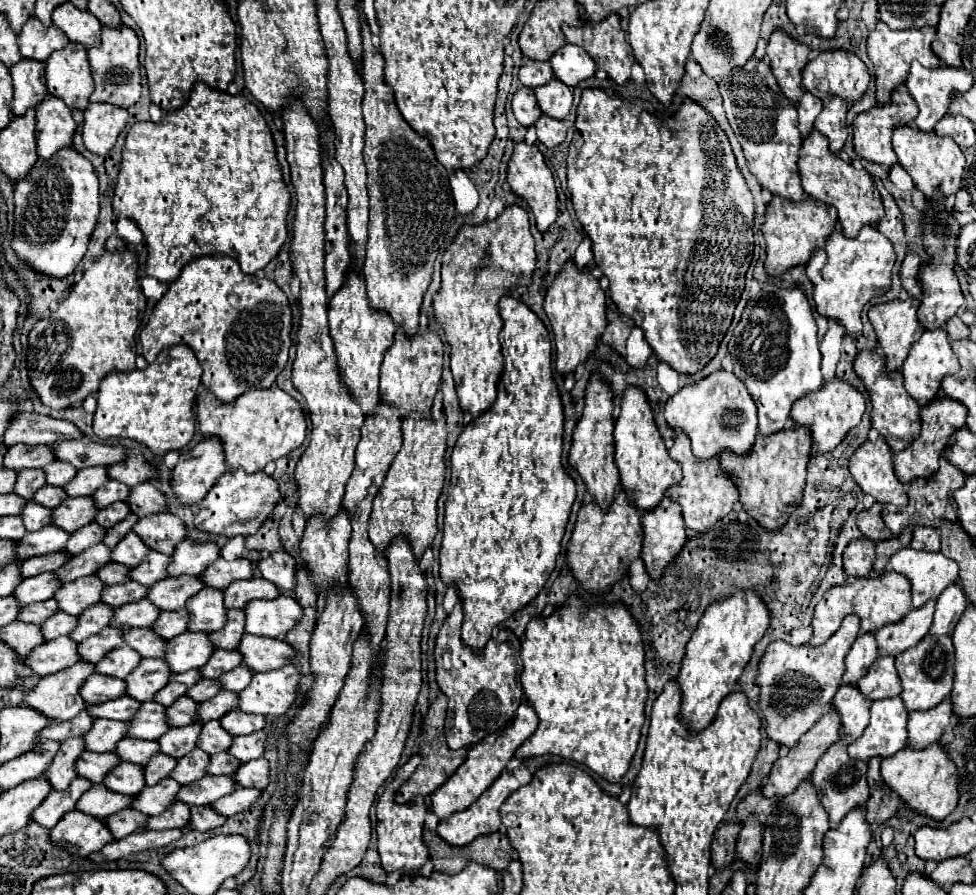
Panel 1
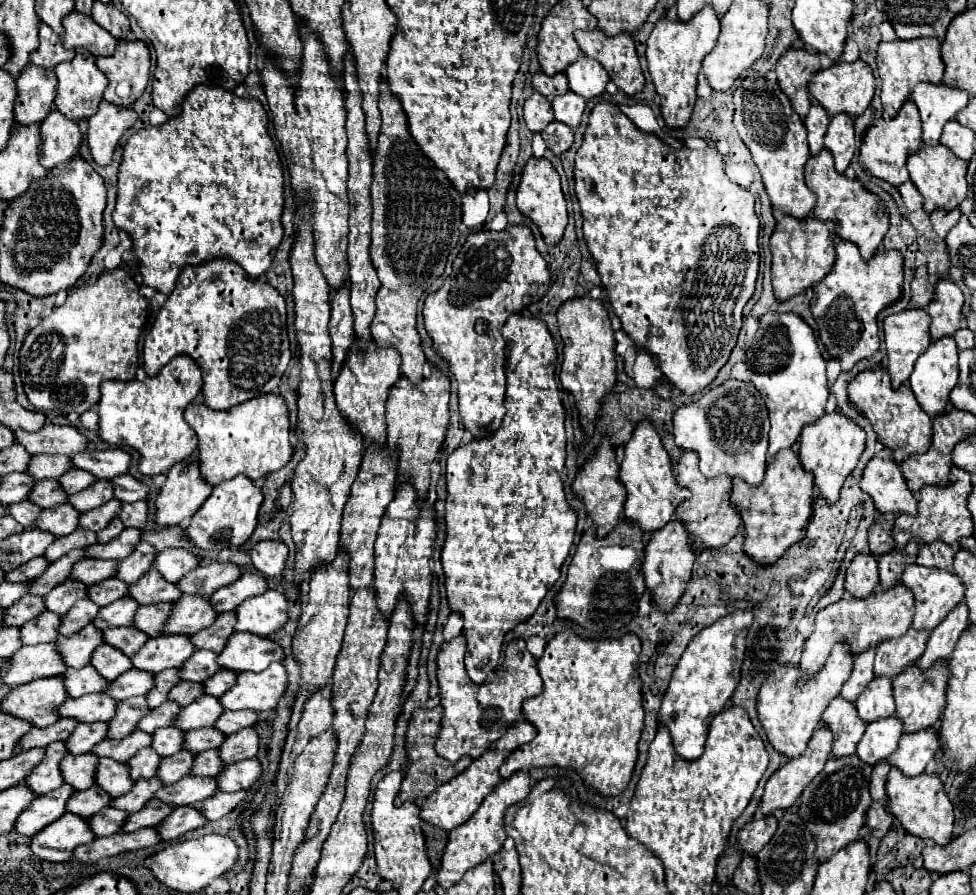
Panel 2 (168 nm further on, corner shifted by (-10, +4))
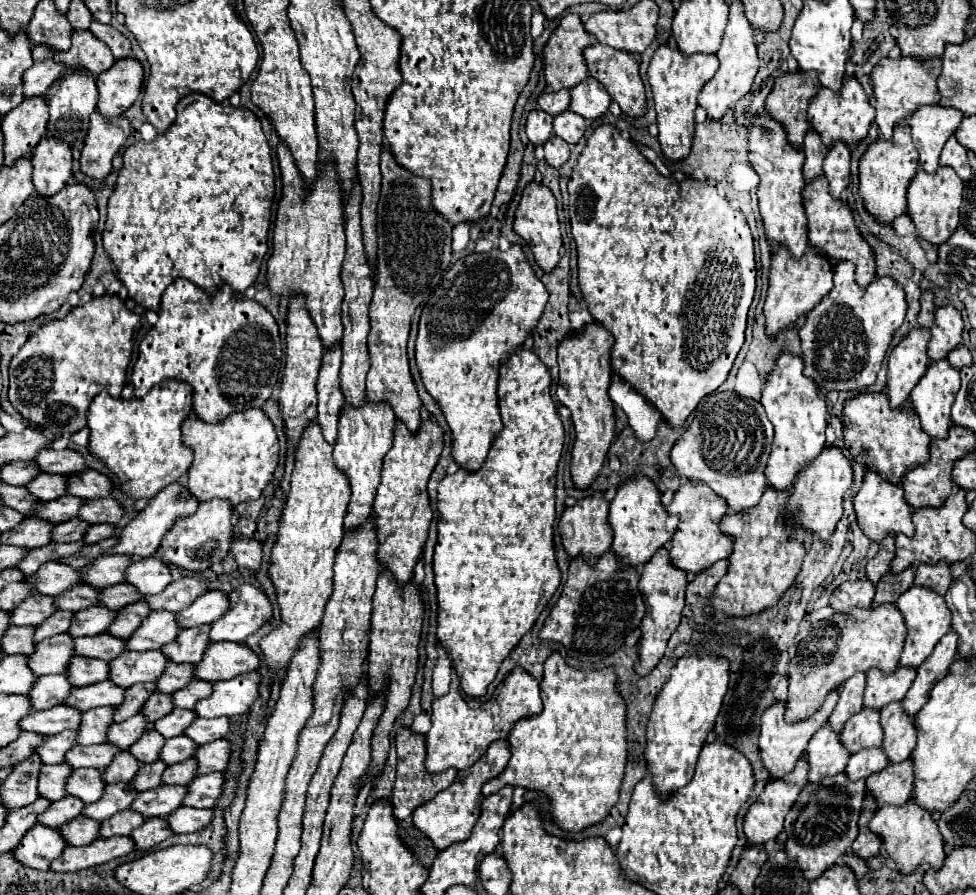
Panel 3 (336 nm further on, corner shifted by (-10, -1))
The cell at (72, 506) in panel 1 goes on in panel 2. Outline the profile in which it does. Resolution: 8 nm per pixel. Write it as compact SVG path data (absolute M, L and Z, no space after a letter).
M69 503L51 507L51 509L43 509L41 517L37 517L37 523L33 523L33 529L47 531L55 537L63 537L63 535L69 535L77 529L79 515L81 513L75 511Z

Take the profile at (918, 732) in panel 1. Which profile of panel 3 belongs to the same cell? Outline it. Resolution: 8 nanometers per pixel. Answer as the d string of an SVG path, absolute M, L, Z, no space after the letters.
M907 758L897 764L887 764L883 772L877 772L867 778L867 790L877 798L879 806L883 804L905 804L913 794L913 760Z

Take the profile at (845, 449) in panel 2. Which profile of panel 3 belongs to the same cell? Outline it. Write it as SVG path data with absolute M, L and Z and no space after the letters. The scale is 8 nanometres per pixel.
M825 446L817 458L813 458L799 474L791 488L789 498L789 516L795 518L797 524L817 532L821 538L829 538L843 516L843 494L849 490L853 482L853 466L851 460L843 454L839 446Z

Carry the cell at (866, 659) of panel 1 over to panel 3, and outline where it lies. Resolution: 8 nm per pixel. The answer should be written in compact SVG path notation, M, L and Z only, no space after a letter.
M857 672L857 676L851 676L841 686L839 702L833 710L833 714L829 716L833 730L841 732L845 720L849 720L849 716L857 714L863 708L863 690L865 690L865 672Z

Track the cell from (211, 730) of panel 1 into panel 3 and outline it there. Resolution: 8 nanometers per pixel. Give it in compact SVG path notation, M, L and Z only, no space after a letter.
M189 736L169 738L161 750L161 760L165 760L165 764L177 764L191 758L197 752L197 748L199 744L195 744Z

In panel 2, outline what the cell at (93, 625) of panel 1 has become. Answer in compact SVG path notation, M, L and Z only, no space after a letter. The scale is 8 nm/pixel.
M81 599L81 603L77 603L77 607L73 607L73 611L65 613L65 617L61 617L61 625L57 627L59 635L75 635L79 633L87 623L91 623L91 619L99 613L99 607L89 601L89 599Z

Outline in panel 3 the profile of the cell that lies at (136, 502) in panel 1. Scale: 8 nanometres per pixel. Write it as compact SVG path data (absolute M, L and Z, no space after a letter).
M85 470L77 476L69 476L69 480L73 480L73 484L69 484L69 494L85 498L85 500L111 496L113 492L111 478L97 470Z

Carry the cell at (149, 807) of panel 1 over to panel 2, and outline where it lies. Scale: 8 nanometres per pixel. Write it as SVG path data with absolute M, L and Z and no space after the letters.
M155 777L153 779L139 779L133 783L129 793L113 799L113 807L121 809L121 811L129 811L129 813L141 811L141 807L145 807L145 803L149 799L153 799L153 793L161 787L163 787L163 783Z

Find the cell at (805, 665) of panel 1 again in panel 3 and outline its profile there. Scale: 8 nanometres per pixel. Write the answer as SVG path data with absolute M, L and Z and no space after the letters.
M831 690L831 692L827 694L823 706L821 706L811 718L801 720L801 722L791 722L791 724L785 722L785 718L783 718L783 714L785 714L785 702L775 702L775 704L771 704L771 706L763 712L763 716L761 716L759 750L761 750L761 758L763 758L765 768L771 772L773 778L785 776L785 774L789 774L789 772L793 770L795 762L797 762L797 760L801 758L801 754L805 752L811 736L817 732L817 728L821 728L821 726L829 720L829 716L831 716L837 700L839 700L839 690Z

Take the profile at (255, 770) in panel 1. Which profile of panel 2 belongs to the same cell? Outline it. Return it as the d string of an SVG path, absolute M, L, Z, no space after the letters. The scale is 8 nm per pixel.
M245 759L241 763L225 765L221 769L221 773L215 775L217 789L225 791L225 793L249 789L257 781L259 775L261 775L261 765L257 759Z

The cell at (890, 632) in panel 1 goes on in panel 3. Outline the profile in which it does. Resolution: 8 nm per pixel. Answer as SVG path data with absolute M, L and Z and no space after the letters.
M897 666L893 672L883 672L877 668L867 670L865 688L865 708L883 708L893 700L903 700L917 670L909 666Z

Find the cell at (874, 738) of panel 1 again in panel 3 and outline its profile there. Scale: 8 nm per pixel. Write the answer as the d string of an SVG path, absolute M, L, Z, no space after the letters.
M881 746L863 748L861 752L851 756L845 772L847 772L849 780L859 780L859 778L871 776L873 772L881 772L887 764L889 764L889 758Z

